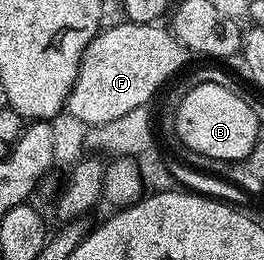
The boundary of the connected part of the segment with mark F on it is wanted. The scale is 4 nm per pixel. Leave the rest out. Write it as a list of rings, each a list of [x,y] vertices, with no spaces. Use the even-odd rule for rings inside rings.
[[[128,19],[122,22],[110,29],[102,28],[91,39],[69,92],[67,112],[87,127],[105,124],[140,105],[148,106],[157,88],[168,77],[176,78],[186,68],[185,60],[190,60],[185,44],[166,26],[164,29],[164,24],[144,25]]]

